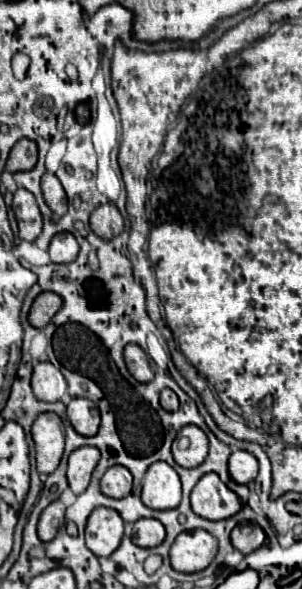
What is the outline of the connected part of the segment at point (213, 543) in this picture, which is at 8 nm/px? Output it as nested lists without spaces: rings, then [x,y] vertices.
[[[206,530],[182,532],[170,548],[170,564],[178,572],[200,572],[208,568],[218,552],[218,540]]]

